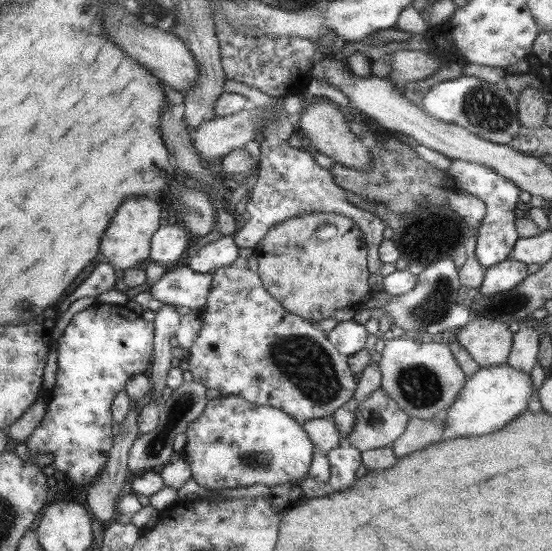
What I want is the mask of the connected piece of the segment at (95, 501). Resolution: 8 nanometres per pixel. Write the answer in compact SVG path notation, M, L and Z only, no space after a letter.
M150 391L146 392L142 398L132 401L132 406L128 410L126 416L122 422L119 423L120 432L116 435L116 439L112 442L112 448L110 448L110 454L108 454L108 461L102 469L102 473L99 478L90 485L86 495L86 507L92 512L92 515L96 516L96 519L102 523L108 521L112 515L114 515L114 509L116 509L116 502L118 501L118 494L122 489L122 484L127 470L128 449L130 445L136 439L136 433L138 433L138 426L136 426L136 417L140 413L140 409L150 401Z

